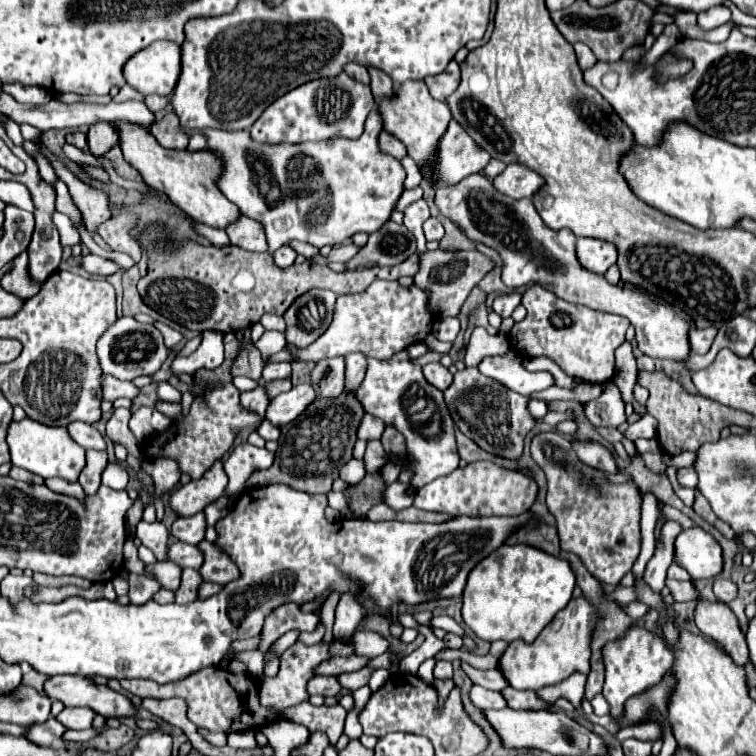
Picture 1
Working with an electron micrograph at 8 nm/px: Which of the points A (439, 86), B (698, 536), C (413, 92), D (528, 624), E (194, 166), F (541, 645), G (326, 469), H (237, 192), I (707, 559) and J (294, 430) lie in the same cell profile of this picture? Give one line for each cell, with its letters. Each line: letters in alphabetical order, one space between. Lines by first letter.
A
B I
C
D
E
F
G J
H

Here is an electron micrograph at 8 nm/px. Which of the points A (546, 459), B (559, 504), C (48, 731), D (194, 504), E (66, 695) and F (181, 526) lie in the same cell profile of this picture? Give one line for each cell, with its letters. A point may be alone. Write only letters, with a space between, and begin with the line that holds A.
A B
C
D
E
F

